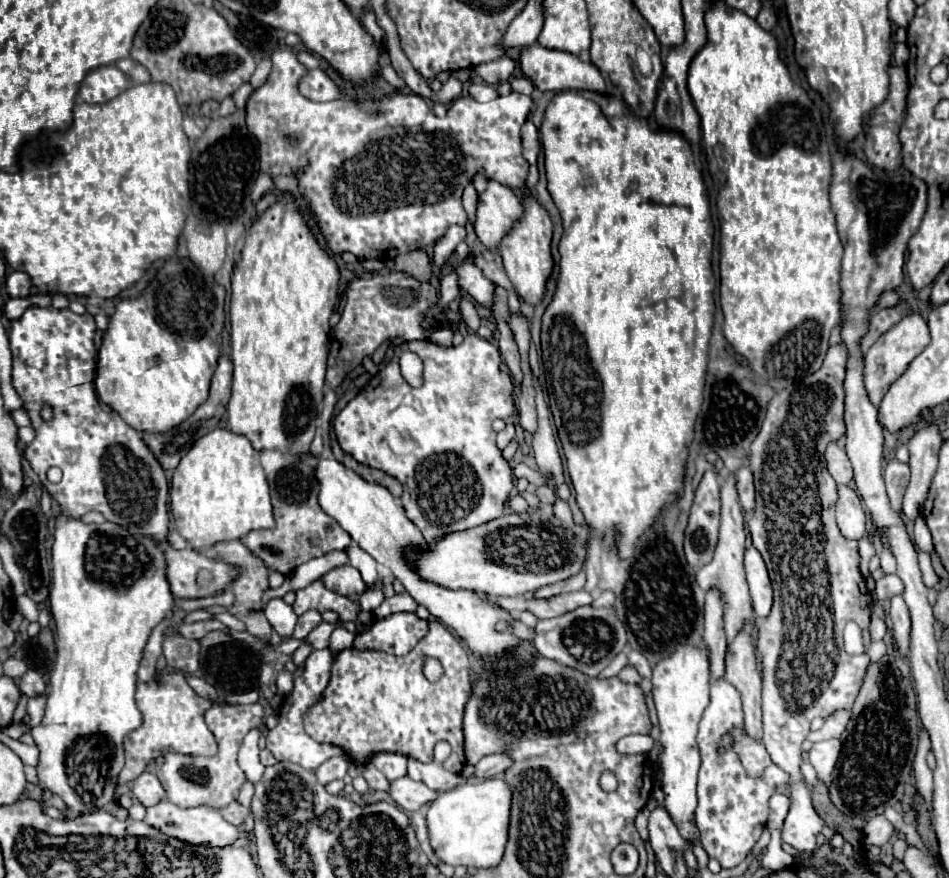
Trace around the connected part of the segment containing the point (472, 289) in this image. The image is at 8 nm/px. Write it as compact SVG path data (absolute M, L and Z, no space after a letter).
M457 262L455 268L457 268L457 274L459 274L459 286L469 296L473 296L479 304L485 304L485 306L491 308L495 284L491 280L487 280L473 262Z

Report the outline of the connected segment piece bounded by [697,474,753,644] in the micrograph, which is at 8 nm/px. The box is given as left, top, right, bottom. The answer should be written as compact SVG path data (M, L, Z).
M733 474L727 476L727 480L721 484L721 526L719 526L719 542L715 548L715 556L713 560L703 566L701 570L697 570L697 584L703 590L715 588L721 594L721 602L723 602L723 624L725 624L725 634L727 634L727 644L733 642L735 634L739 634L739 630L743 630L743 622L747 622L747 618L753 618L753 610L751 610L751 596L747 590L747 582L745 582L745 570L743 570L743 550L745 550L745 526L743 526L743 510L739 504L739 496L737 496L737 488L735 488L737 480Z

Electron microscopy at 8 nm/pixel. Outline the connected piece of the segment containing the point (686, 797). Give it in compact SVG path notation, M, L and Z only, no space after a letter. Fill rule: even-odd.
M677 646L677 650L661 660L653 668L653 700L659 716L659 744L663 746L659 754L661 788L665 792L663 808L675 822L681 838L687 846L699 842L699 830L695 826L695 806L697 806L697 772L699 772L699 746L697 746L697 724L709 702L709 660L707 652L693 646Z

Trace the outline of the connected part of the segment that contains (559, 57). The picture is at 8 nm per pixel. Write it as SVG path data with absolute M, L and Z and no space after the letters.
M533 44L521 52L519 64L521 64L523 72L535 82L535 86L541 92L561 92L561 90L591 90L591 92L599 92L599 94L609 92L601 72L591 62L581 62L577 56L573 56L569 52L549 50L539 44Z

